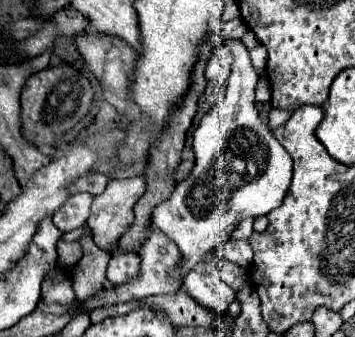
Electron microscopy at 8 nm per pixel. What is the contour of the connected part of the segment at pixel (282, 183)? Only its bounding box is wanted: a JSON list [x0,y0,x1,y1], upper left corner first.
[152,40,292,276]

